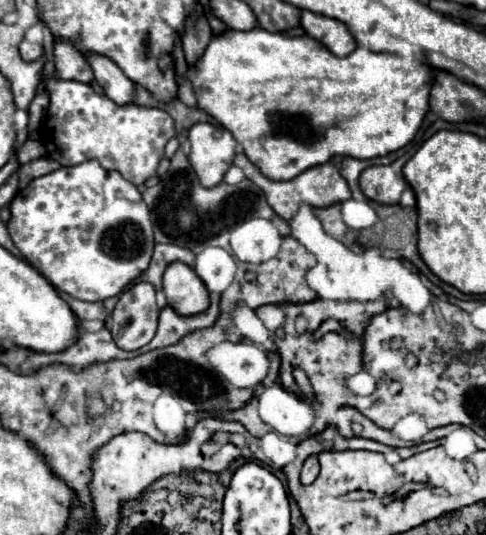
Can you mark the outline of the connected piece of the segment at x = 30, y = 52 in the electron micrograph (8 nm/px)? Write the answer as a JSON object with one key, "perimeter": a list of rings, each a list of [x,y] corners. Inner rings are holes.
{"perimeter":[[[22,41],[20,43],[20,55],[24,61],[36,61],[36,57],[42,57],[42,45]]]}

